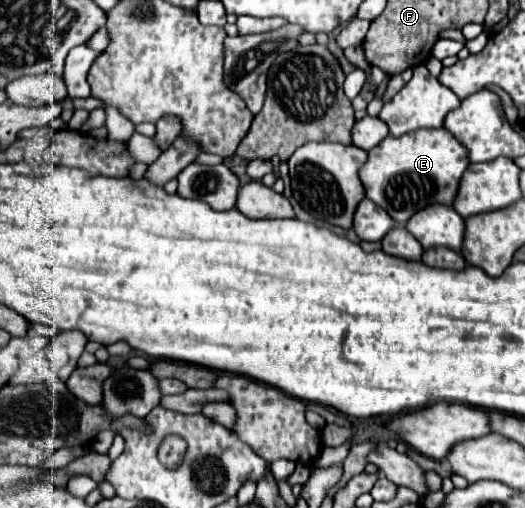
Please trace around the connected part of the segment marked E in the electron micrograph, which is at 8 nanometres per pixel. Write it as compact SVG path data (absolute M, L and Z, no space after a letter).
M444 127L416 129L402 137L388 135L380 145L372 147L358 175L366 189L366 197L380 205L398 225L404 225L416 211L428 205L452 205L468 163L466 149Z

